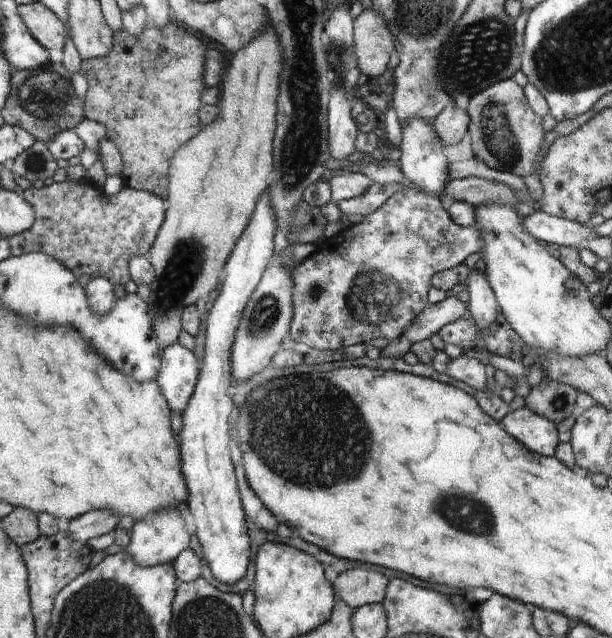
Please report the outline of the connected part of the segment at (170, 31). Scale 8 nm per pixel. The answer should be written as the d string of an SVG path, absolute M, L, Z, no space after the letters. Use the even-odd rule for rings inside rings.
M170 20L168 24L163 28L156 28L152 23L148 22L142 29L140 34L132 36L127 33L124 28L113 32L113 50L109 52L105 57L98 57L95 59L81 59L81 68L79 72L85 74L88 78L88 89L84 98L86 112L86 118L97 123L105 124L106 138L113 140L115 145L121 151L121 157L124 161L124 168L120 172L120 176L123 180L124 186L129 186L133 189L149 192L150 194L158 196L162 200L166 200L169 195L169 166L172 163L172 158L176 154L177 150L184 144L188 143L192 136L196 136L200 131L204 130L204 125L201 123L200 110L204 105L201 99L204 89L206 89L204 82L205 75L205 62L207 57L207 48L204 46L204 42L200 40L200 34L192 34L190 38L190 32L186 30L186 27L174 20Z

